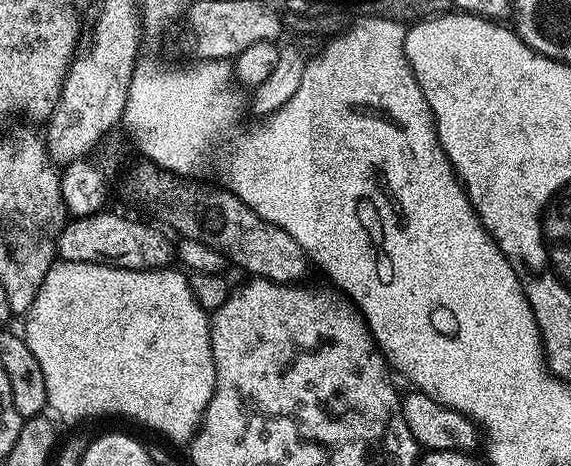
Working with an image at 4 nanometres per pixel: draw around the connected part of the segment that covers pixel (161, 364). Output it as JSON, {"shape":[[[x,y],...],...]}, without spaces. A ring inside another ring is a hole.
{"shape":[[[54,261],[47,272],[43,284],[39,288],[39,296],[35,296],[35,304],[31,304],[29,313],[24,315],[25,343],[35,352],[35,360],[39,360],[39,368],[43,368],[43,380],[47,383],[48,409],[54,410],[65,422],[81,422],[84,418],[93,418],[96,414],[122,414],[125,418],[134,418],[153,430],[158,430],[165,438],[173,442],[188,443],[201,424],[207,404],[213,395],[217,383],[215,376],[215,360],[211,352],[211,332],[209,331],[210,315],[195,300],[189,287],[189,278],[180,269],[162,268],[159,270],[128,270],[116,264],[104,262],[63,262]]]}

